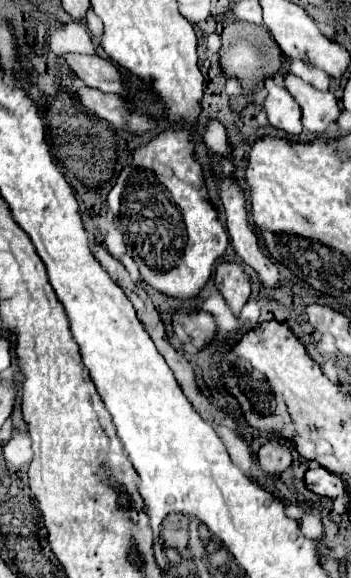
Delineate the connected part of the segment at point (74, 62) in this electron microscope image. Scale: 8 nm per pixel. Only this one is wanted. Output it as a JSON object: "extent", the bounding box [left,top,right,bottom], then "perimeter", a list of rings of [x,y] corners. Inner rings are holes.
{"extent":[63,54,123,94],"perimeter":[[[63,54],[63,66],[67,66],[85,86],[101,92],[123,94],[119,68],[105,58],[87,54]]]}

